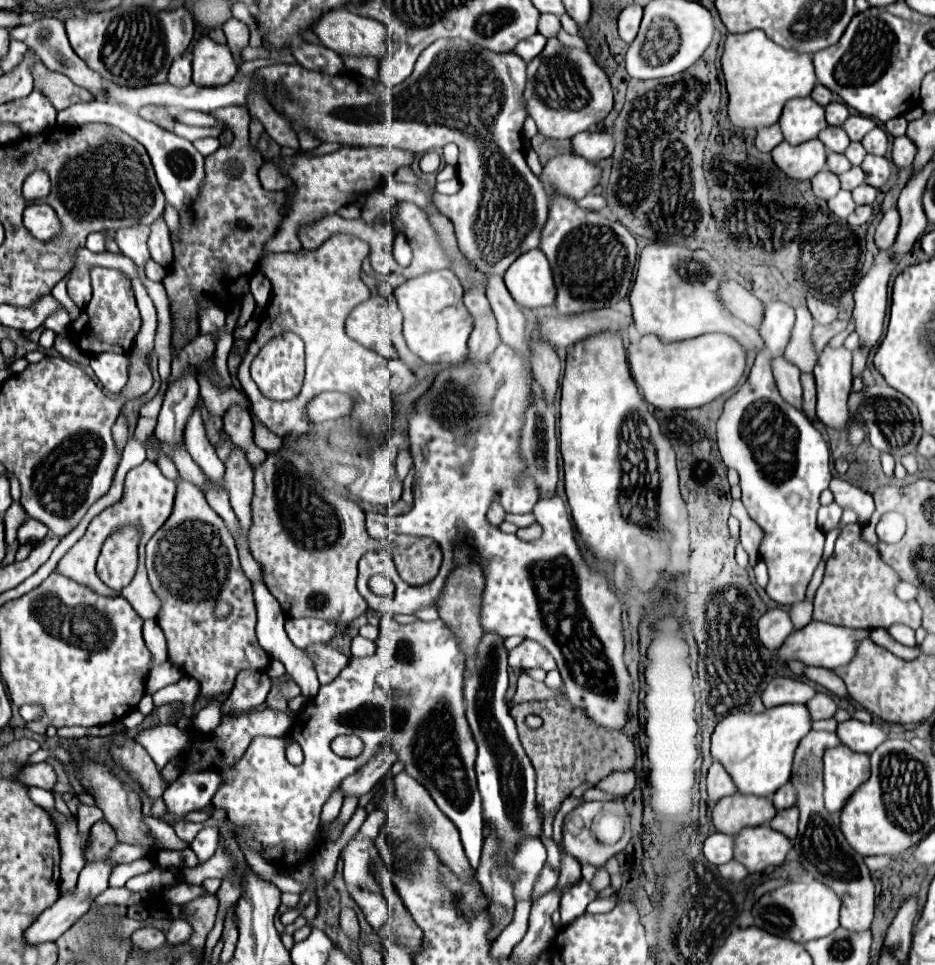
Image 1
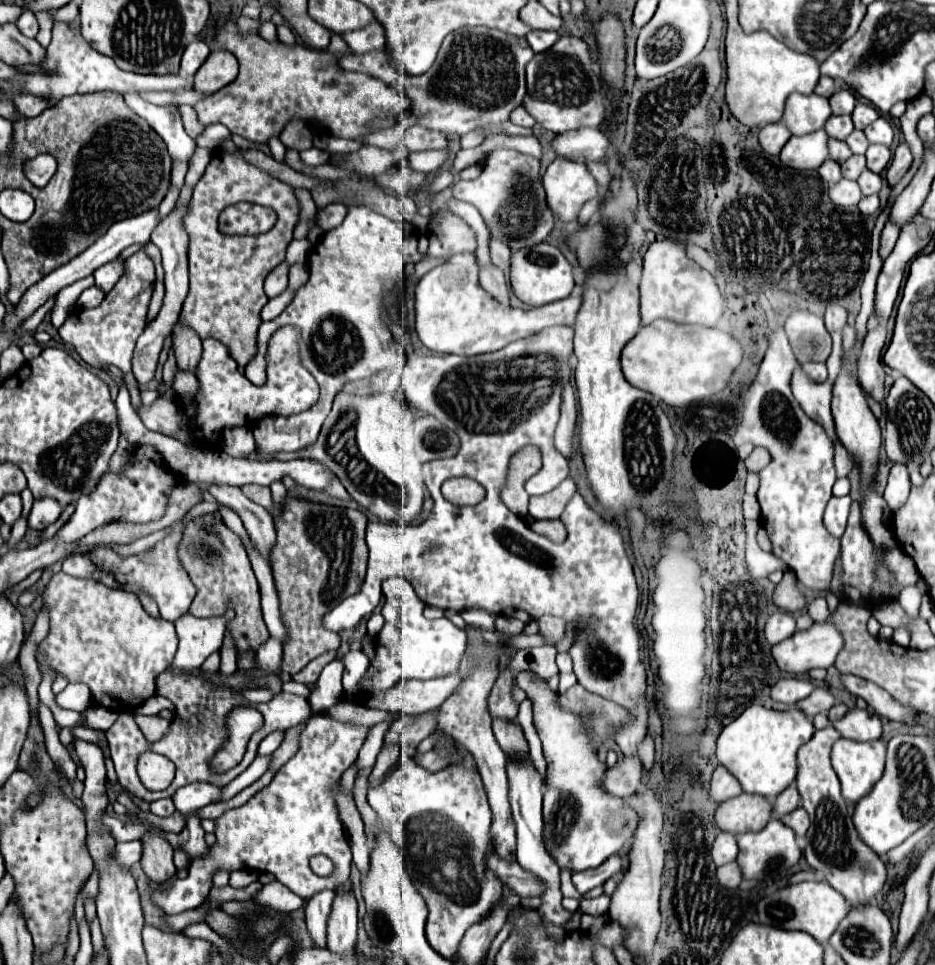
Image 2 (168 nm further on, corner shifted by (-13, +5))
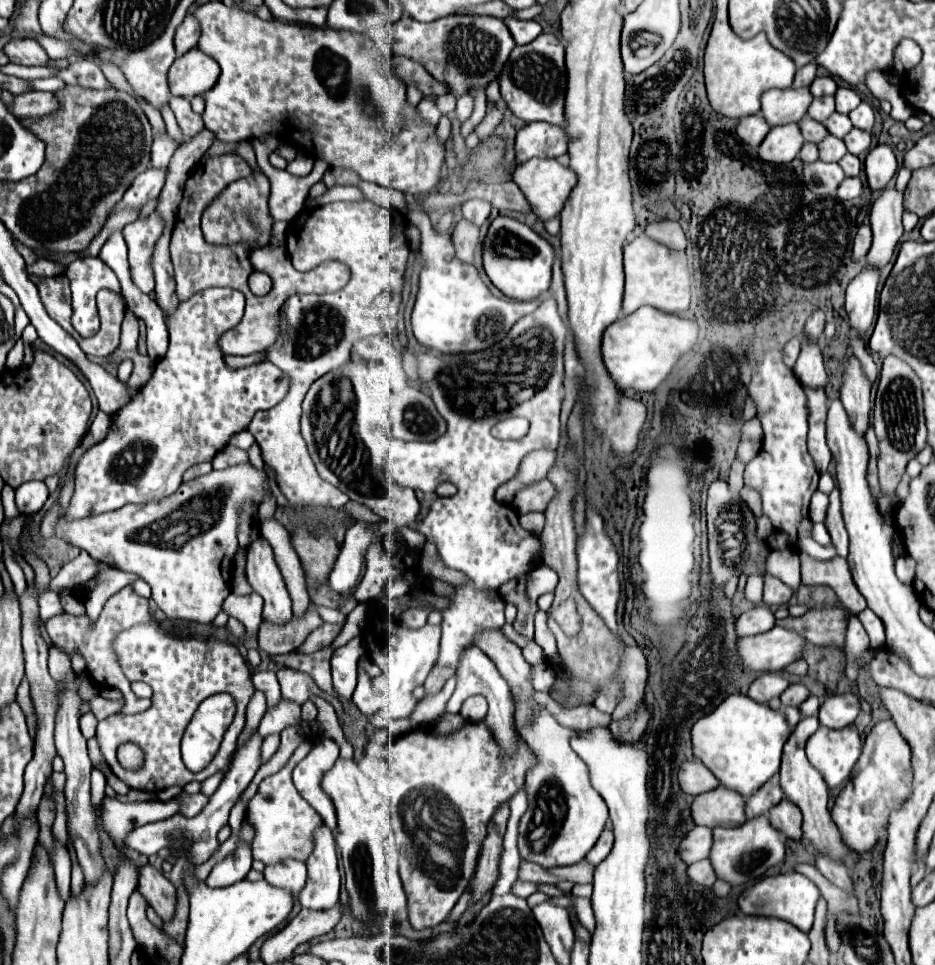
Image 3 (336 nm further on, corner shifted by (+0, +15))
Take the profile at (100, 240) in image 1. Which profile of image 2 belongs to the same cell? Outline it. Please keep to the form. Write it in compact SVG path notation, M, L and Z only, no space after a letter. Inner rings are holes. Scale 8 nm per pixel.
M151 210L149 214L139 214L139 216L131 216L131 218L125 218L125 222L115 222L101 238L97 238L97 242L93 246L89 246L85 252L81 252L79 256L75 256L71 262L63 264L61 268L53 270L51 274L47 274L41 282L37 282L35 286L31 286L27 292L25 292L25 298L21 298L21 302L15 306L15 312L11 316L5 316L5 324L3 328L15 328L19 326L25 318L29 318L39 306L43 306L49 298L53 298L61 288L77 282L79 278L85 278L85 276L91 276L99 266L103 266L105 262L111 262L115 260L127 246L131 244L147 244L149 242L149 236L151 236L151 230L157 226L157 210Z

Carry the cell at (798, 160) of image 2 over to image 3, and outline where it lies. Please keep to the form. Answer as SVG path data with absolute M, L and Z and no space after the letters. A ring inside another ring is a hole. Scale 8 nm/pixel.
M798 124L774 126L768 132L768 136L762 140L758 154L762 160L772 164L788 164L798 156L802 144L804 144L804 138L800 134Z

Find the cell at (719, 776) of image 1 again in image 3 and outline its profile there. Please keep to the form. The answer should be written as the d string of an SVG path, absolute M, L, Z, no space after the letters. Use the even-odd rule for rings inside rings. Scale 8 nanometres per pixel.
M686 760L680 766L678 784L680 784L682 792L686 792L690 796L698 796L702 792L708 792L708 790L714 790L720 786L716 776L704 764L700 764L700 760Z

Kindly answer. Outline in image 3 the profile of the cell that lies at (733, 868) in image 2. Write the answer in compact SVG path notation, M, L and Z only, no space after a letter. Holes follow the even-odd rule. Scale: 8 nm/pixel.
M700 860L700 862L694 862L686 868L686 876L694 882L694 884L700 884L700 886L706 886L710 888L714 882L716 882L716 874L712 872L712 864L710 860Z

